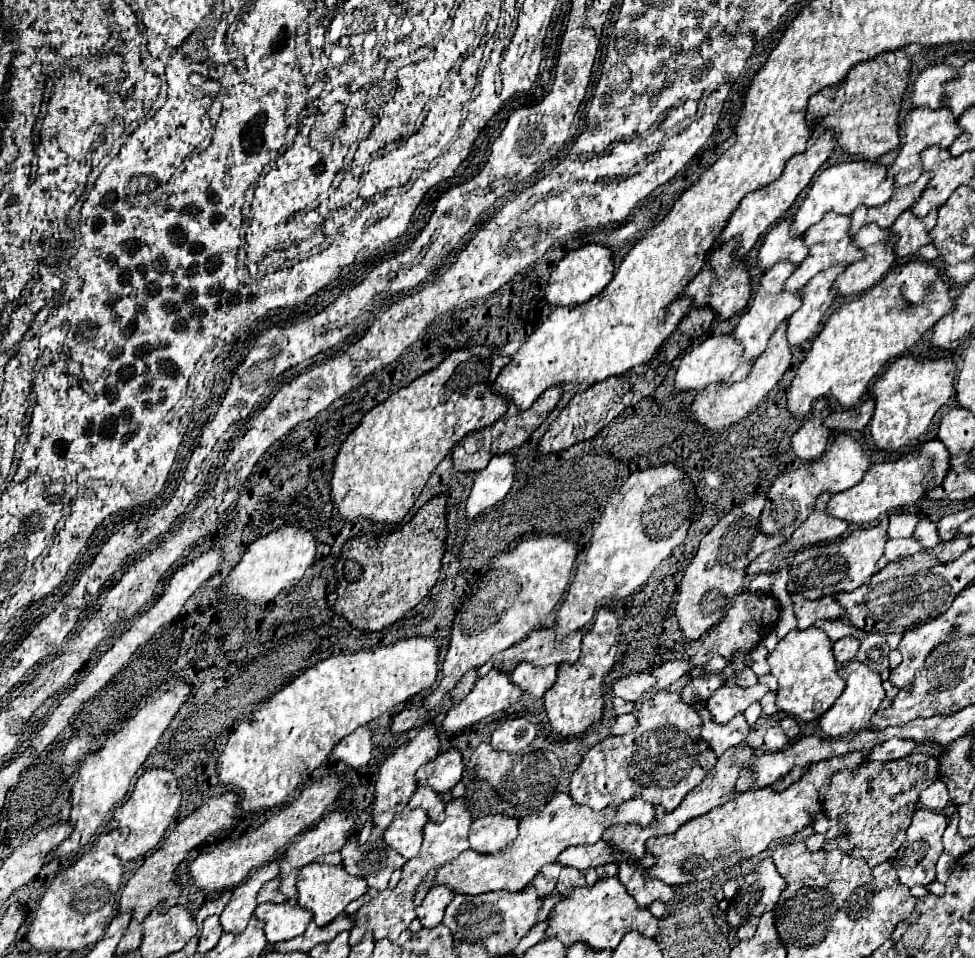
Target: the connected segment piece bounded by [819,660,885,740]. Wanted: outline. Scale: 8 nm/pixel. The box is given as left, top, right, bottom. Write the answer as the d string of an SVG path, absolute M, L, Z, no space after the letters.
M851 660L847 664L841 664L837 668L839 676L845 678L847 686L843 690L843 694L839 696L839 700L821 716L819 726L825 732L825 736L829 736L831 740L841 740L841 738L851 738L855 734L859 734L861 730L867 728L867 724L871 722L871 716L875 714L875 710L879 708L881 700L885 698L885 690L881 686L881 678L877 672L871 672L865 664L859 664L857 660Z

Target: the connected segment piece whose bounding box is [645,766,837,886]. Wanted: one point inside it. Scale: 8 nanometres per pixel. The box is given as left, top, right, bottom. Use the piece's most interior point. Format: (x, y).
(699, 849)

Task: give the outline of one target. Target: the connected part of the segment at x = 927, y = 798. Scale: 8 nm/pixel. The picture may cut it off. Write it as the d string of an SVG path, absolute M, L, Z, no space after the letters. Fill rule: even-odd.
M935 780L935 784L931 784L929 788L925 788L921 792L921 798L919 798L921 808L943 810L947 804L949 804L949 794L947 794L947 788L941 780Z

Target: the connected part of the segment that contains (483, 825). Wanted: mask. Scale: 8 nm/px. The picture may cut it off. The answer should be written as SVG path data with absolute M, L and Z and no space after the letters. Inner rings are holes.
M485 816L471 824L469 842L475 852L497 854L509 846L517 836L517 820L509 816Z

